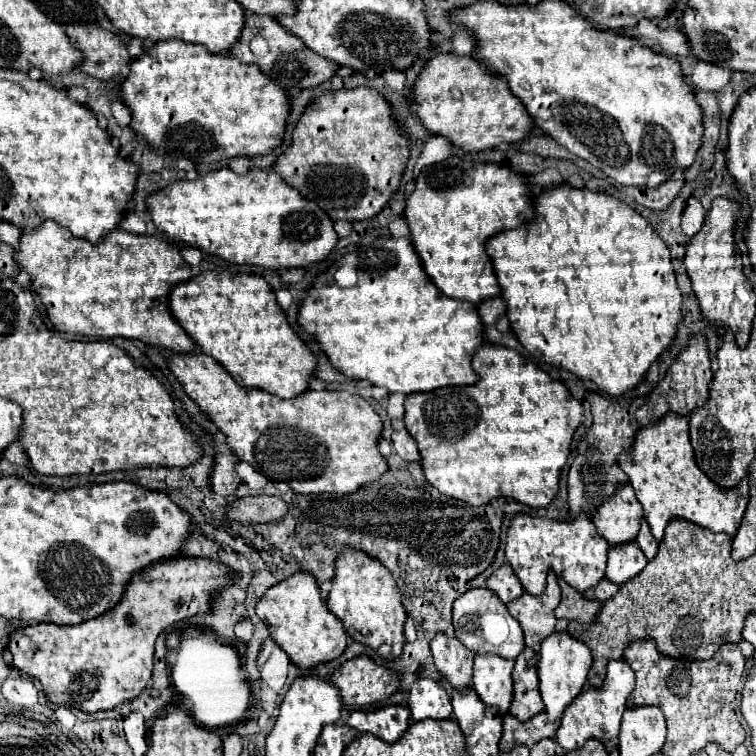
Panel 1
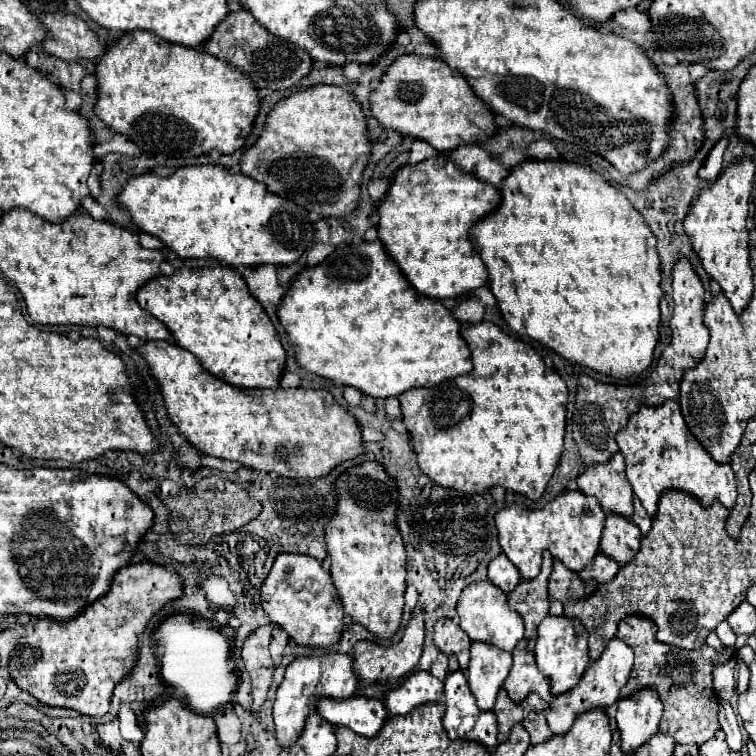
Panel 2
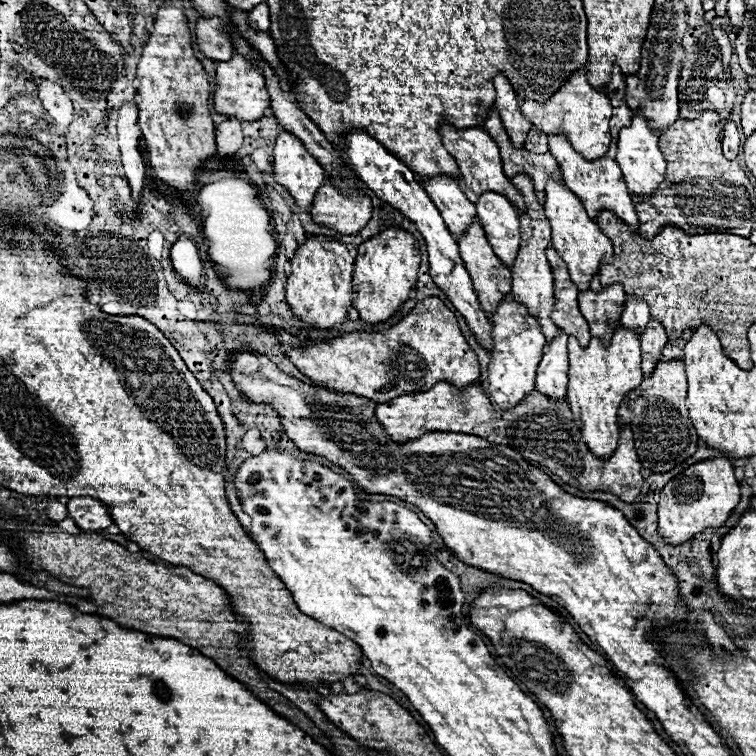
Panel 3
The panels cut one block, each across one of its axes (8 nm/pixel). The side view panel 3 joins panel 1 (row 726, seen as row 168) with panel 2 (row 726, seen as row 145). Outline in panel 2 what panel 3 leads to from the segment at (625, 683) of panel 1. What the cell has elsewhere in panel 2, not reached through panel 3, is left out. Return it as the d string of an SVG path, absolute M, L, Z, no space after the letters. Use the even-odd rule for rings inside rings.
M614 636L606 644L606 650L600 654L600 658L590 662L590 666L586 668L586 672L580 678L578 686L574 686L572 690L568 690L568 692L552 698L550 706L544 710L550 730L554 734L564 734L572 726L576 714L592 710L596 706L608 708L610 704L614 704L620 698L620 688L626 684L626 678L628 678L628 674L632 670L632 662L634 662L634 654L632 654L630 646L626 646L626 642L618 640L618 636Z

